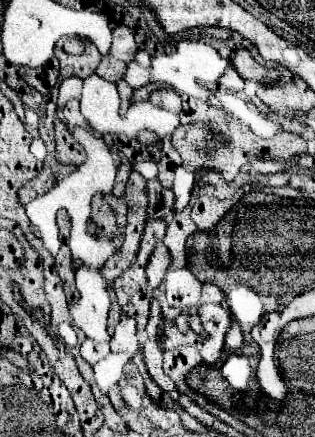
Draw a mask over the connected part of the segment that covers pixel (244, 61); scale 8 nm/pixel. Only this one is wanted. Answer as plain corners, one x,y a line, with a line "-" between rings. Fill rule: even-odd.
238,47
238,49
234,51
234,55
232,55
230,61
232,61
232,67
238,71
238,75
240,75
242,79
248,79
248,81
274,83
274,81
280,77
280,73
278,73
276,69
266,69
266,67
262,67
260,63
256,63
256,61
250,57
248,49
244,49
244,47

